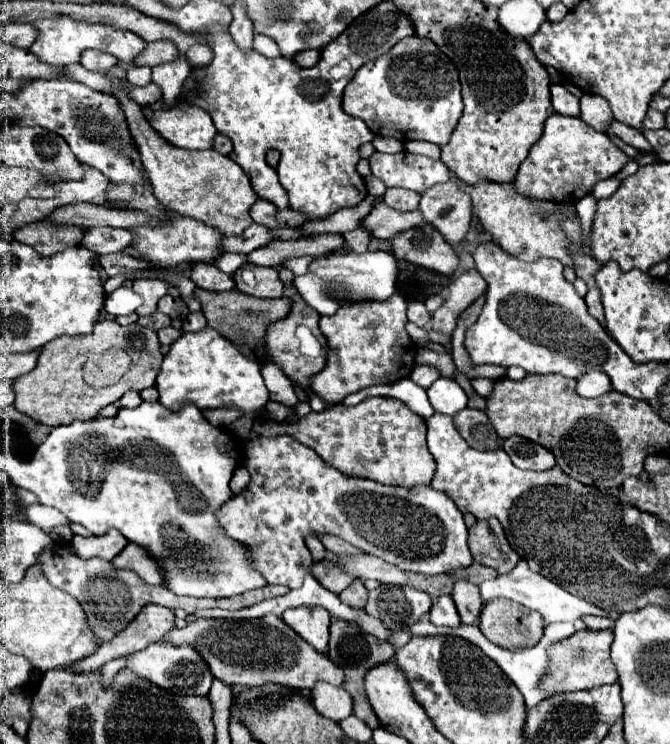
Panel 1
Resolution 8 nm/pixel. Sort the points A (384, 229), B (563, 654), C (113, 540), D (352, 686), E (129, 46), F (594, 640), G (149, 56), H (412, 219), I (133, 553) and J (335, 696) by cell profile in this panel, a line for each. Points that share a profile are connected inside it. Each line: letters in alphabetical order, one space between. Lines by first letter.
A H
B F
C
D
E
G
I
J

